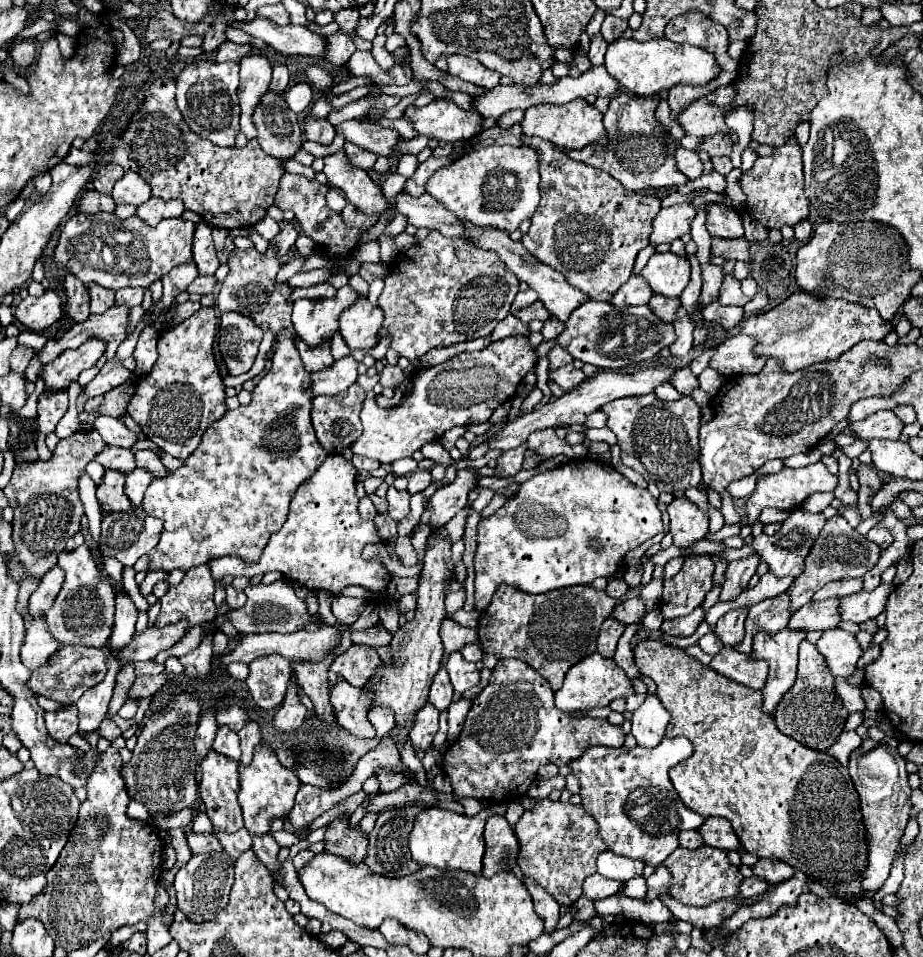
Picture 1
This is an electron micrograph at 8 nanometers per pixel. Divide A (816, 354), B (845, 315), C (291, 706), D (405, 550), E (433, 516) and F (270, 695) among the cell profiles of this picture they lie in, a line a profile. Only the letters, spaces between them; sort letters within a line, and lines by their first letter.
A B
C
D
E
F

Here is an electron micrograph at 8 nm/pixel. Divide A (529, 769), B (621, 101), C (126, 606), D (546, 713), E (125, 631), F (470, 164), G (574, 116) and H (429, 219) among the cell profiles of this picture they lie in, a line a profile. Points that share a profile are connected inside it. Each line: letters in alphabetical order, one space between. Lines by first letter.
A D
B
C E
F
G
H

